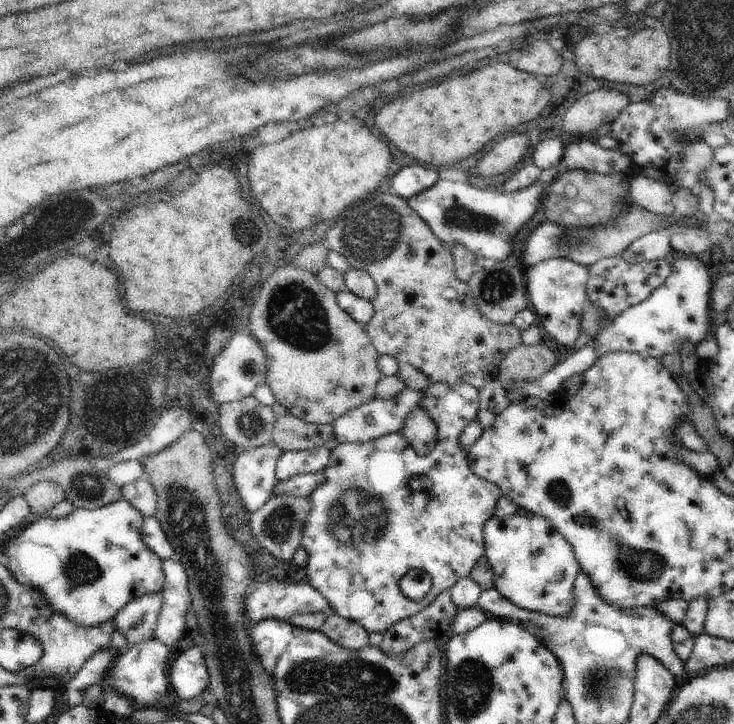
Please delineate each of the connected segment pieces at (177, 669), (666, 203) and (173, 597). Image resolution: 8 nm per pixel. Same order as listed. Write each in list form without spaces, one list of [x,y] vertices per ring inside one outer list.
[[[197,646],[173,656],[169,664],[169,698],[191,700],[209,690],[209,672],[203,650]]]
[[[633,176],[629,186],[629,196],[633,204],[641,206],[645,212],[651,212],[655,216],[669,218],[675,210],[671,184],[665,184],[653,178]]]
[[[177,558],[163,562],[163,610],[157,618],[153,638],[163,644],[175,644],[185,628],[187,608],[191,606],[191,592],[187,588],[187,572]]]

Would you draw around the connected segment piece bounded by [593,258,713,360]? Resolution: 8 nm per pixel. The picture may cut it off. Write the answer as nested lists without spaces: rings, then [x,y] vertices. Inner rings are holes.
[[[683,258],[673,262],[667,280],[657,290],[653,290],[645,302],[621,312],[605,330],[593,338],[599,358],[609,352],[631,352],[641,354],[643,358],[659,360],[679,352],[677,348],[683,342],[697,346],[701,340],[705,340],[707,334],[713,332],[709,324],[711,290],[713,284],[709,280],[707,268],[699,262],[699,258]]]

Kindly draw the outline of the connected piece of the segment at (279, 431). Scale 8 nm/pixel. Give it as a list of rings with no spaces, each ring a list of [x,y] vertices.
[[[291,414],[277,416],[273,424],[273,444],[277,444],[283,452],[301,452],[311,450],[315,446],[323,446],[333,436],[333,426],[317,426],[307,424]]]

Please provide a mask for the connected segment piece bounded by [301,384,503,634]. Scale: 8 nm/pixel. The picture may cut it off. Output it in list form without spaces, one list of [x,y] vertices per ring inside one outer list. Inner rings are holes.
[[[433,384],[423,394],[419,404],[437,424],[437,444],[427,456],[415,454],[399,432],[365,444],[343,442],[331,450],[325,468],[325,484],[309,496],[313,508],[307,514],[301,538],[301,546],[309,554],[303,566],[307,580],[321,596],[325,596],[335,616],[357,622],[369,634],[387,632],[403,618],[411,618],[427,608],[437,594],[451,590],[459,580],[469,578],[475,564],[485,556],[483,526],[495,516],[497,504],[503,498],[497,484],[473,474],[467,464],[467,450],[459,442],[465,426],[477,418],[479,390],[469,384]],[[413,568],[431,576],[431,590],[419,602],[405,598],[399,590],[401,576]]]

